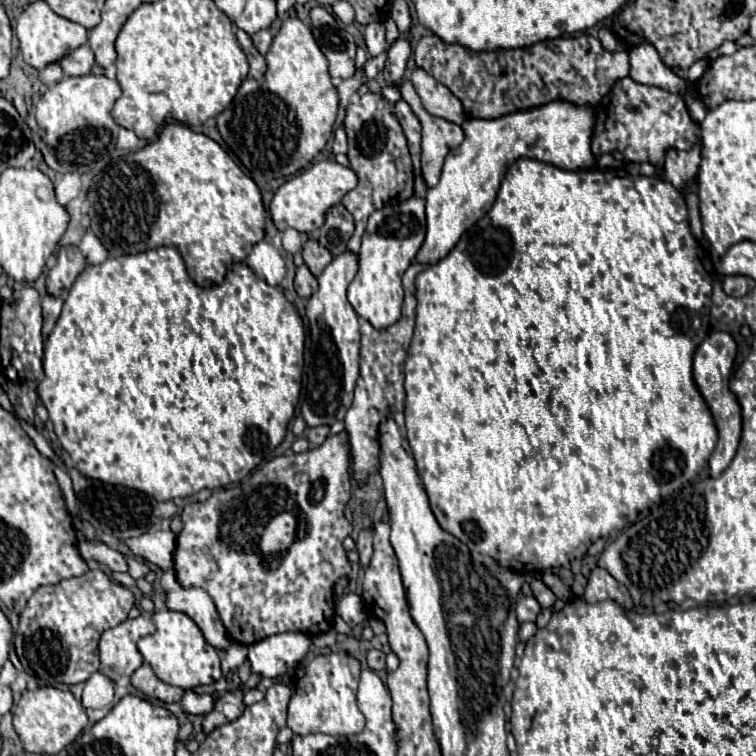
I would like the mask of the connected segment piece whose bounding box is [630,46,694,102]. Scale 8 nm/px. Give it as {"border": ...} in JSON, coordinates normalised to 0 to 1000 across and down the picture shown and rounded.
{"border":[[[844,61],[833,66],[833,103],[844,111],[854,114],[870,114],[878,119],[899,122],[905,124],[907,135],[918,130],[918,124],[907,122],[907,108],[902,108],[878,82],[873,82],[873,74],[862,61]]]}

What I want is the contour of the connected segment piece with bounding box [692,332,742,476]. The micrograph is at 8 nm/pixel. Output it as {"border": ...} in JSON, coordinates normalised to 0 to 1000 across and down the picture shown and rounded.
{"border":[[[942,439],[918,466],[918,489],[915,489],[918,505],[944,550],[950,577],[952,577],[939,608],[937,608],[942,630],[952,630],[966,616],[966,611],[974,601],[976,585],[979,585],[979,574],[981,574],[979,534],[976,534],[974,524],[963,516],[963,503],[966,503],[966,492],[971,484],[971,474],[974,474],[974,452],[963,439]]]}

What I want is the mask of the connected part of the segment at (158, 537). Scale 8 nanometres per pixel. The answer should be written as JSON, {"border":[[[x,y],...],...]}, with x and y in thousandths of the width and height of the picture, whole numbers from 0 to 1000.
{"border":[[[209,701],[193,704],[180,712],[164,714],[177,735],[190,738],[212,749],[214,754],[225,754],[230,749],[230,728],[233,728],[233,706],[228,701]]]}

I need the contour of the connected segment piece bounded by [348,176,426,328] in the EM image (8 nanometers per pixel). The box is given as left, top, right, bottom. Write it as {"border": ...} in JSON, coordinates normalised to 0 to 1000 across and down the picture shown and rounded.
{"border":[[[553,233],[545,262],[526,272],[511,272],[508,278],[497,278],[497,283],[487,288],[476,328],[476,354],[460,381],[460,397],[468,405],[471,415],[484,421],[495,434],[511,434],[529,421],[529,407],[534,397],[532,362],[545,349],[563,312],[561,254],[563,246],[558,241],[558,233]]]}

